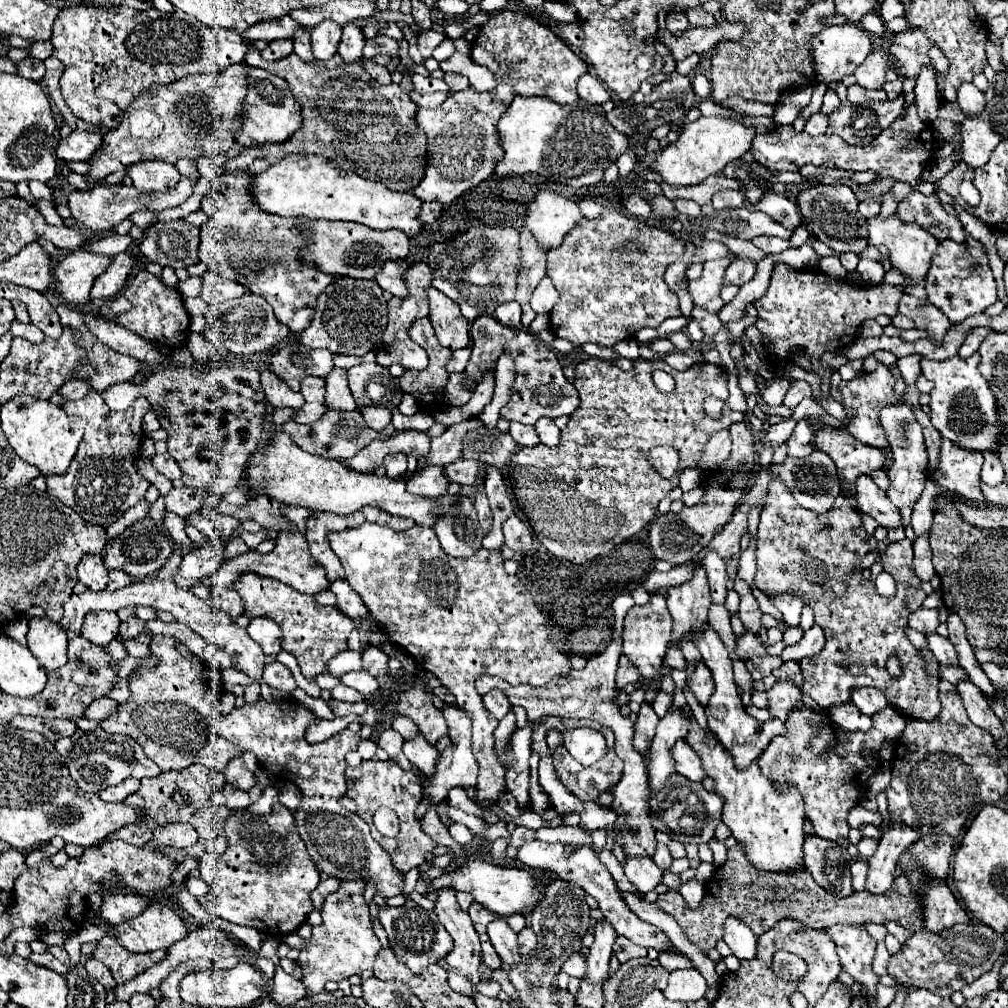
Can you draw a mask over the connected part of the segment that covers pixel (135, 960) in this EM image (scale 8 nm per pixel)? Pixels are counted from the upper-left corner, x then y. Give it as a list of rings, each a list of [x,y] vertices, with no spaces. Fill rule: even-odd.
[[[104,937],[100,939],[98,949],[94,951],[94,955],[98,961],[106,963],[112,971],[112,977],[116,983],[126,983],[130,979],[134,979],[138,973],[142,973],[144,969],[160,963],[162,959],[166,959],[166,951],[152,951],[152,953],[130,953],[126,951],[122,945],[118,945],[118,941],[114,937]]]

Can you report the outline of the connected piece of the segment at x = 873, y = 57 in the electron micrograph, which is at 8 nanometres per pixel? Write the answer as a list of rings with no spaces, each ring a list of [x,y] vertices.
[[[874,49],[866,61],[854,71],[856,83],[866,89],[882,89],[884,75],[890,69],[890,57],[884,49]]]

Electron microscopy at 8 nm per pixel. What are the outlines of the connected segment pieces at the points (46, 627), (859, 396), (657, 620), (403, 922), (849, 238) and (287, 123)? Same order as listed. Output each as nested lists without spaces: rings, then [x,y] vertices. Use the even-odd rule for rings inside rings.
[[[30,619],[30,631],[28,631],[28,649],[38,659],[38,663],[46,669],[58,669],[66,665],[66,649],[68,649],[68,637],[66,631],[50,621],[50,619]]]
[[[878,365],[878,369],[872,371],[872,373],[862,371],[852,381],[840,381],[840,387],[838,389],[842,391],[844,405],[856,409],[856,417],[848,425],[848,431],[856,439],[860,439],[860,441],[864,441],[868,445],[880,447],[880,449],[890,449],[890,445],[886,445],[886,435],[882,433],[882,425],[878,425],[878,413],[880,413],[882,407],[886,407],[886,405],[898,405],[902,401],[896,395],[894,385],[896,385],[896,377],[890,373],[890,369],[886,365]]]
[[[652,595],[646,605],[634,605],[624,617],[622,633],[622,653],[632,661],[646,679],[656,679],[670,643],[670,613],[666,609],[666,599],[662,595]]]
[[[408,903],[402,907],[382,907],[378,913],[378,919],[388,933],[388,941],[392,949],[396,949],[396,953],[412,969],[412,973],[422,973],[428,965],[444,959],[452,949],[452,937],[438,921],[436,913],[426,911],[420,905]]]
[[[818,185],[818,187],[806,189],[804,193],[800,193],[796,203],[802,217],[808,221],[810,231],[816,235],[816,239],[826,243],[836,253],[844,253],[844,251],[862,253],[868,247],[866,219],[858,217],[860,201],[854,197],[848,185]]]
[[[248,67],[248,95],[244,107],[244,121],[240,131],[242,147],[258,147],[266,143],[282,143],[290,139],[302,127],[302,113],[296,97],[290,93],[290,87],[278,75],[272,75],[264,69]]]

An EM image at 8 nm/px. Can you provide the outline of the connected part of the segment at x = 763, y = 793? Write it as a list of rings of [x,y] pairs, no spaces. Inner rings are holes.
[[[692,719],[692,729],[686,737],[688,745],[702,757],[702,769],[706,773],[706,777],[714,779],[716,787],[714,793],[718,793],[724,799],[724,825],[728,825],[728,829],[732,831],[732,837],[744,845],[744,855],[746,859],[758,869],[758,871],[796,871],[800,865],[804,865],[804,841],[810,833],[804,831],[804,805],[802,805],[802,795],[798,793],[798,789],[786,789],[786,793],[778,793],[774,789],[774,785],[760,773],[760,767],[756,765],[756,761],[750,765],[750,769],[746,771],[738,771],[732,763],[730,753],[726,753],[726,749],[722,747],[722,743],[714,737],[714,735],[706,735],[702,731],[702,727],[696,723],[696,719]]]

